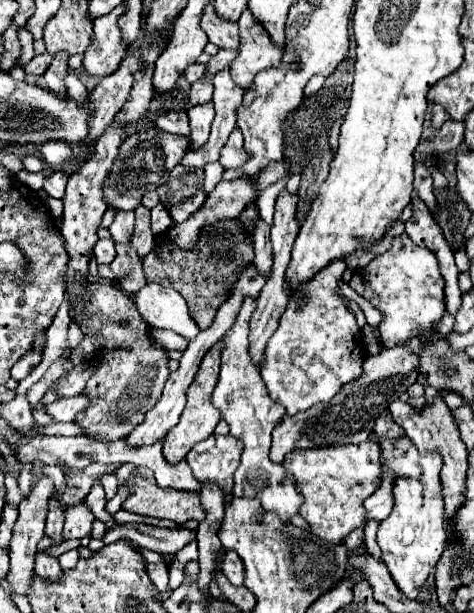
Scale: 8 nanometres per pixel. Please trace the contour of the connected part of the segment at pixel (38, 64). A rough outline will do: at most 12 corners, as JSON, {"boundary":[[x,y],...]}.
{"boundary":[[51,53],[35,55],[25,65],[25,73],[43,75],[51,61]]}

